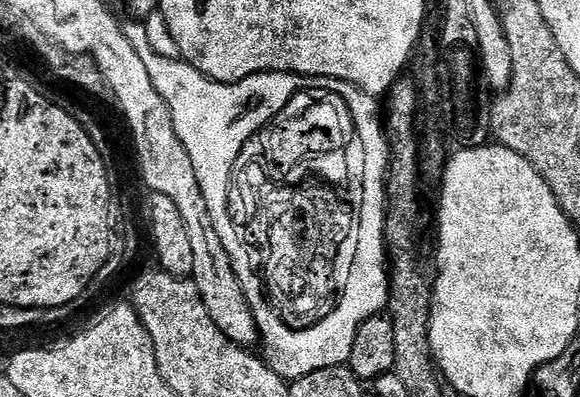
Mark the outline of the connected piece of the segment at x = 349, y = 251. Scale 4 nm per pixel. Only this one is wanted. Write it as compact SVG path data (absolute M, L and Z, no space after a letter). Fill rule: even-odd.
M124 24L122 26L123 34L133 45L133 51L137 51L137 55L141 55L141 63L145 63L145 71L149 71L149 79L153 79L153 87L157 87L161 99L165 99L165 103L173 115L173 127L177 131L185 151L189 151L189 159L193 159L193 171L197 171L197 183L201 183L201 195L205 195L205 203L209 203L209 215L213 219L213 227L217 227L217 235L221 235L221 243L225 243L225 251L229 251L237 279L241 283L243 294L247 296L247 302L255 316L262 344L267 344L269 348L276 349L279 353L285 352L287 346L299 349L299 353L293 354L292 357L283 357L280 361L272 360L270 362L271 370L284 379L294 379L301 375L309 375L321 367L347 365L349 351L353 351L353 338L357 336L357 327L361 327L361 323L365 323L365 319L380 316L389 305L389 254L383 236L383 228L387 222L387 171L391 163L391 151L387 144L385 125L381 120L380 102L376 98L370 97L365 91L361 91L356 85L328 77L303 77L300 73L254 73L233 83L212 81L210 77L206 77L204 73L193 68L188 61L165 59L165 55L157 55L157 51L153 51L153 47L149 47L146 24L131 24L135 25ZM321 85L331 87L333 93L339 95L339 100L347 101L345 107L349 107L348 113L353 113L355 123L359 127L359 137L361 137L365 161L367 161L365 163L365 193L363 193L365 197L363 197L363 213L361 213L361 231L359 231L359 237L357 237L357 233L349 233L347 235L349 241L345 241L345 247L343 247L345 255L351 255L351 271L349 271L347 291L341 293L339 301L335 303L335 305L339 305L339 309L327 321L317 325L313 331L303 331L301 335L291 335L289 331L285 331L285 327L277 321L277 317L271 313L269 307L265 307L265 303L261 299L259 283L265 283L267 275L253 275L249 255L239 245L237 235L229 223L227 209L225 209L225 191L227 191L229 171L243 169L243 151L245 151L243 141L255 133L253 129L257 125L261 125L265 119L267 121L271 119L271 123L277 121L283 115L283 108L290 102L291 97L305 95L305 87L321 87Z

